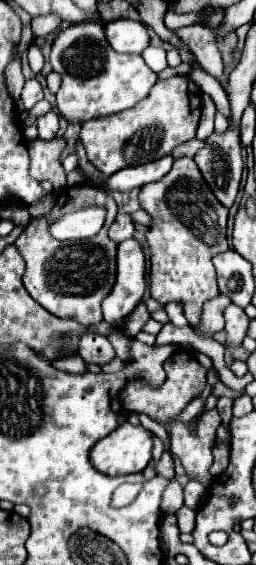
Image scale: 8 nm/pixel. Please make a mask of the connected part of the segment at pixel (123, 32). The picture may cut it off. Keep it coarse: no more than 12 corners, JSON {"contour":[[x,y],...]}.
{"contour":[[136,19],[106,23],[106,39],[118,53],[142,53],[148,27]]}

